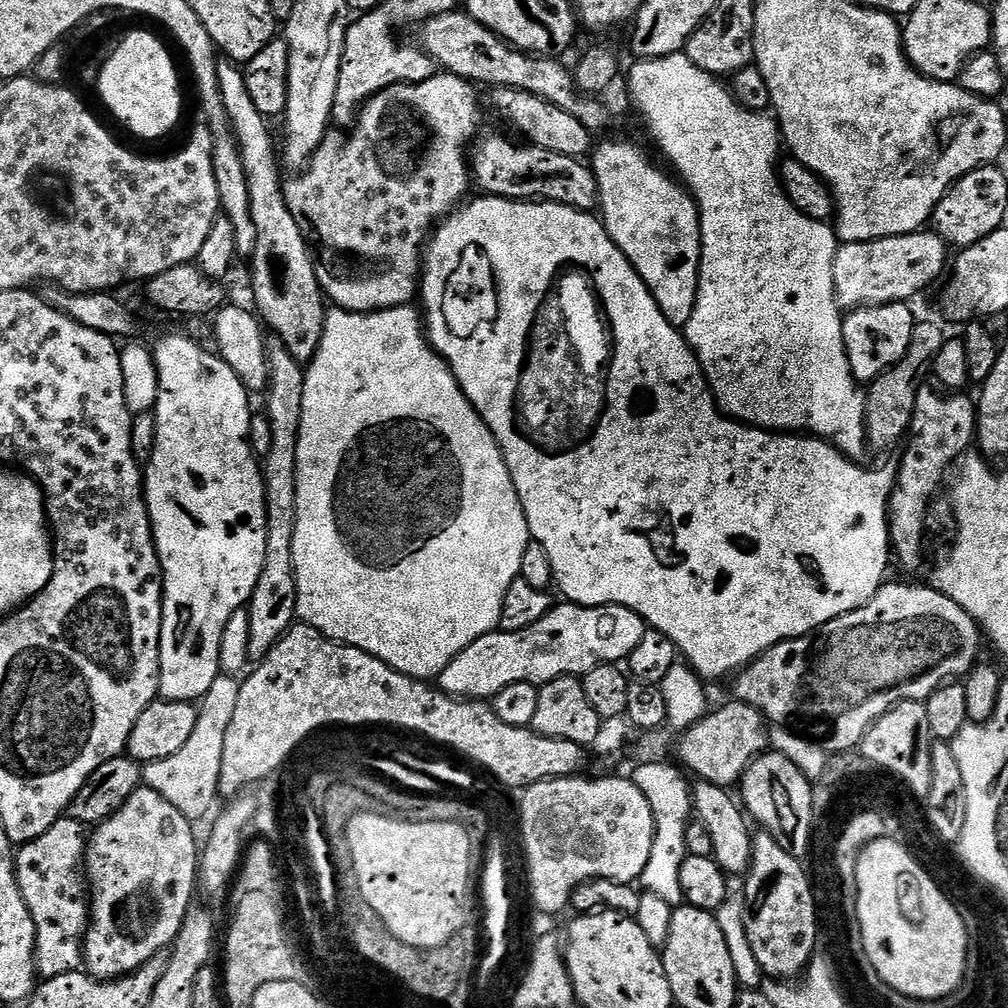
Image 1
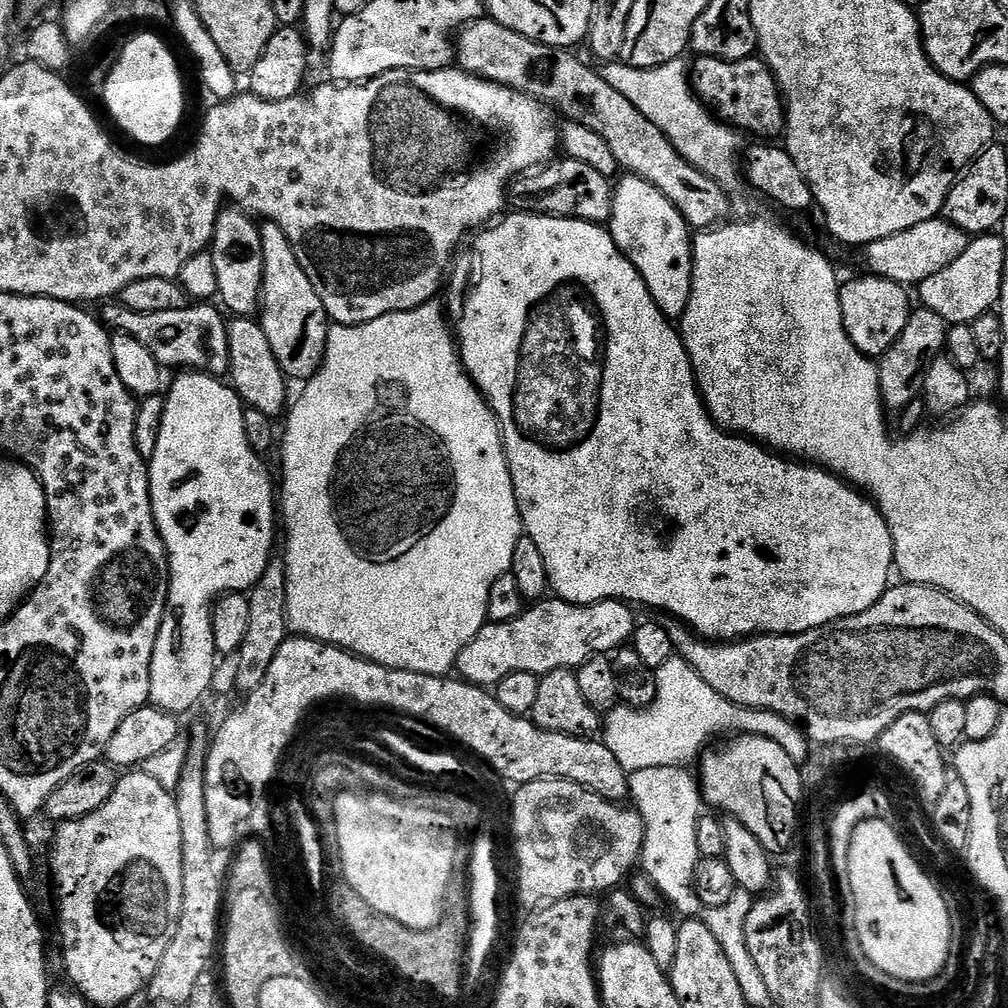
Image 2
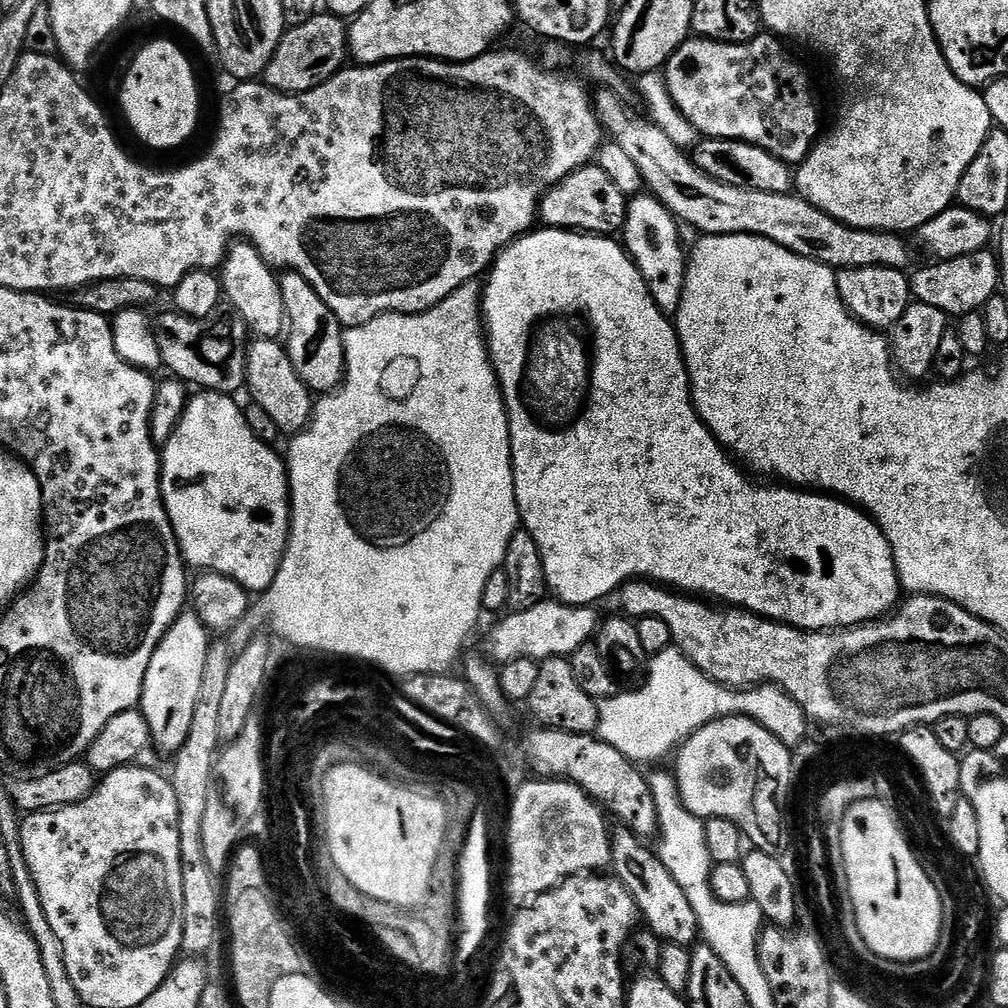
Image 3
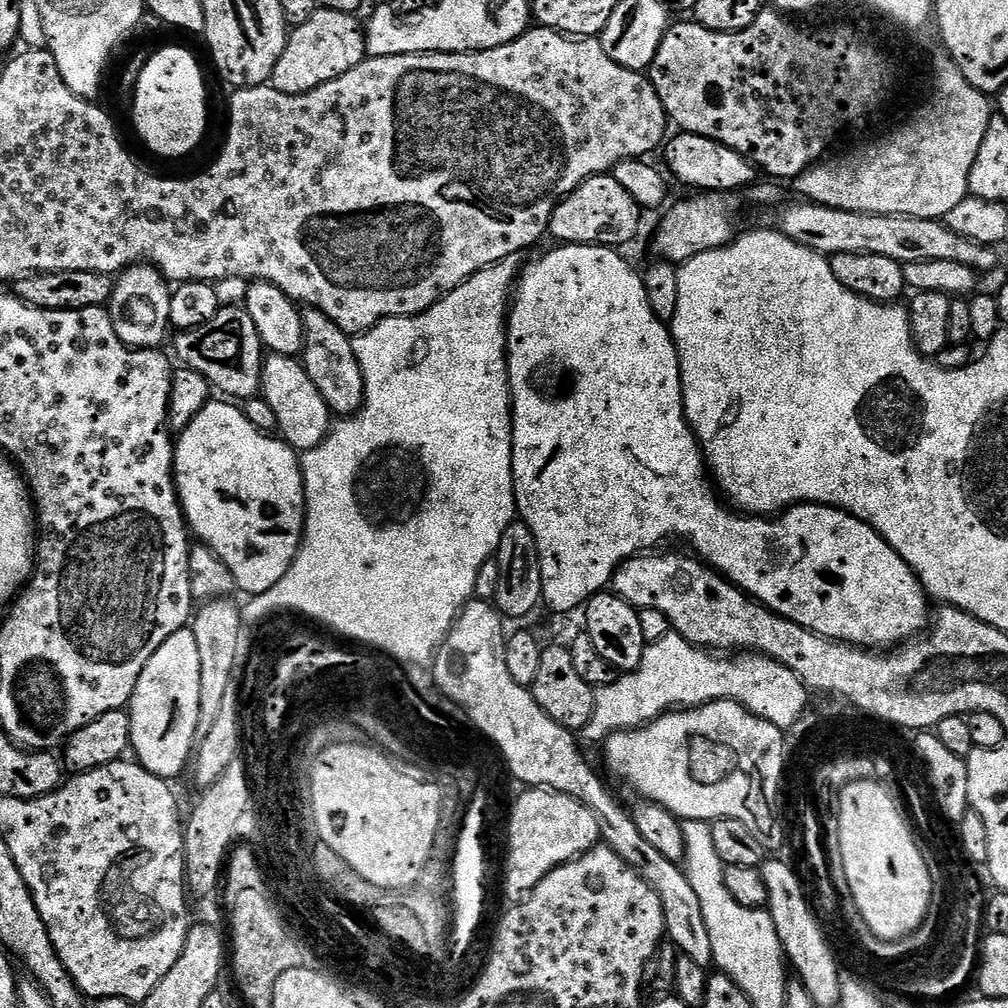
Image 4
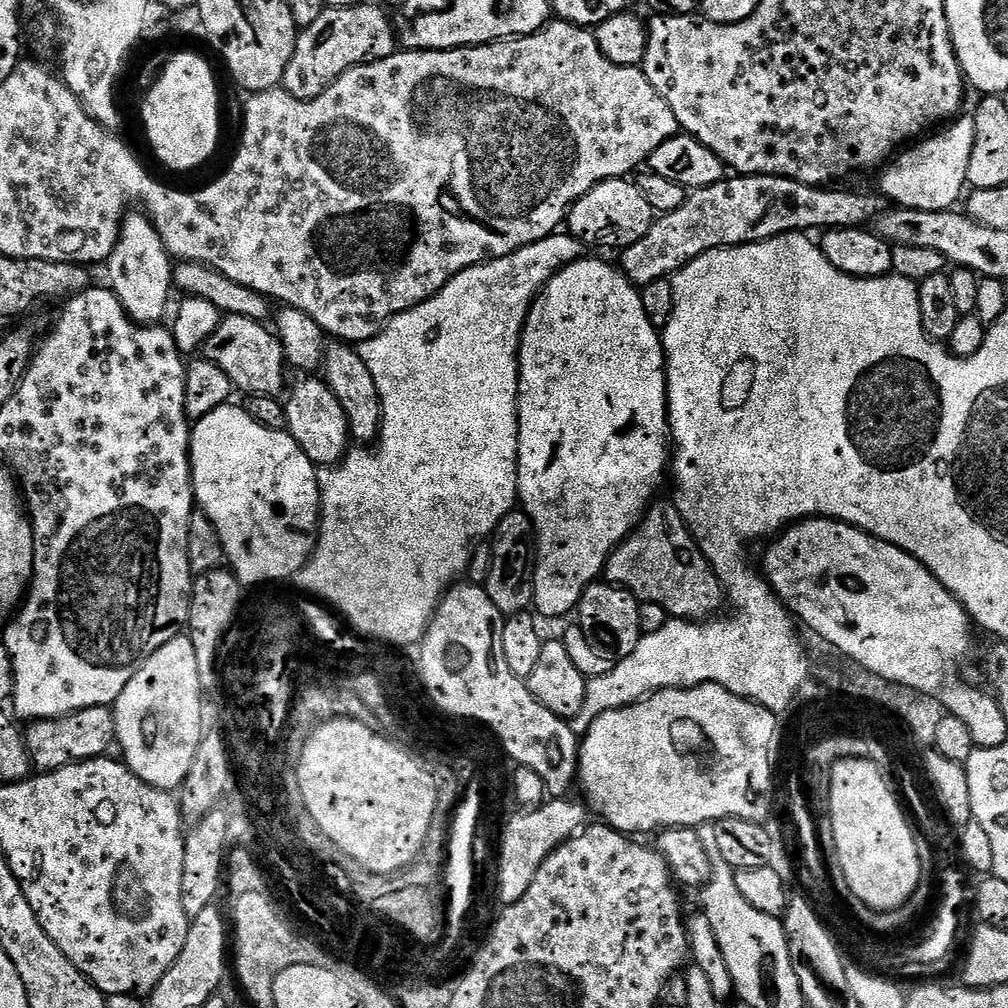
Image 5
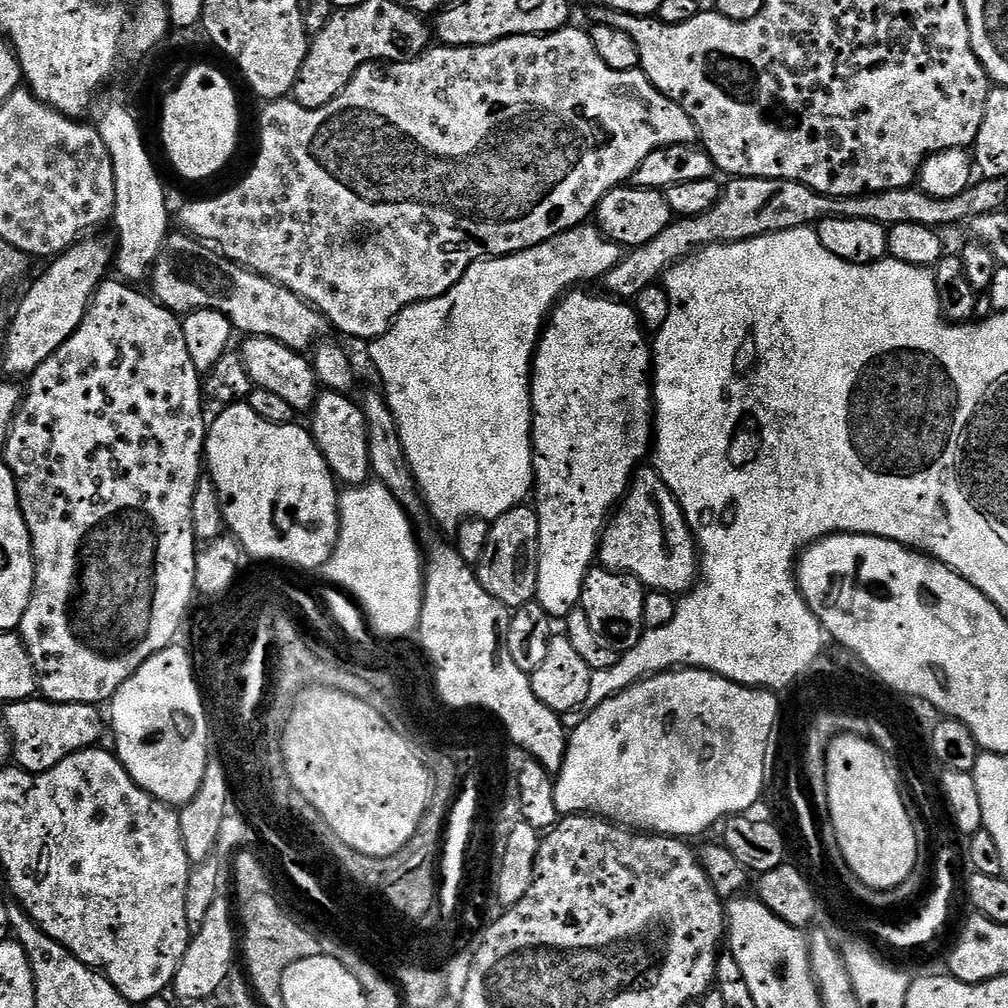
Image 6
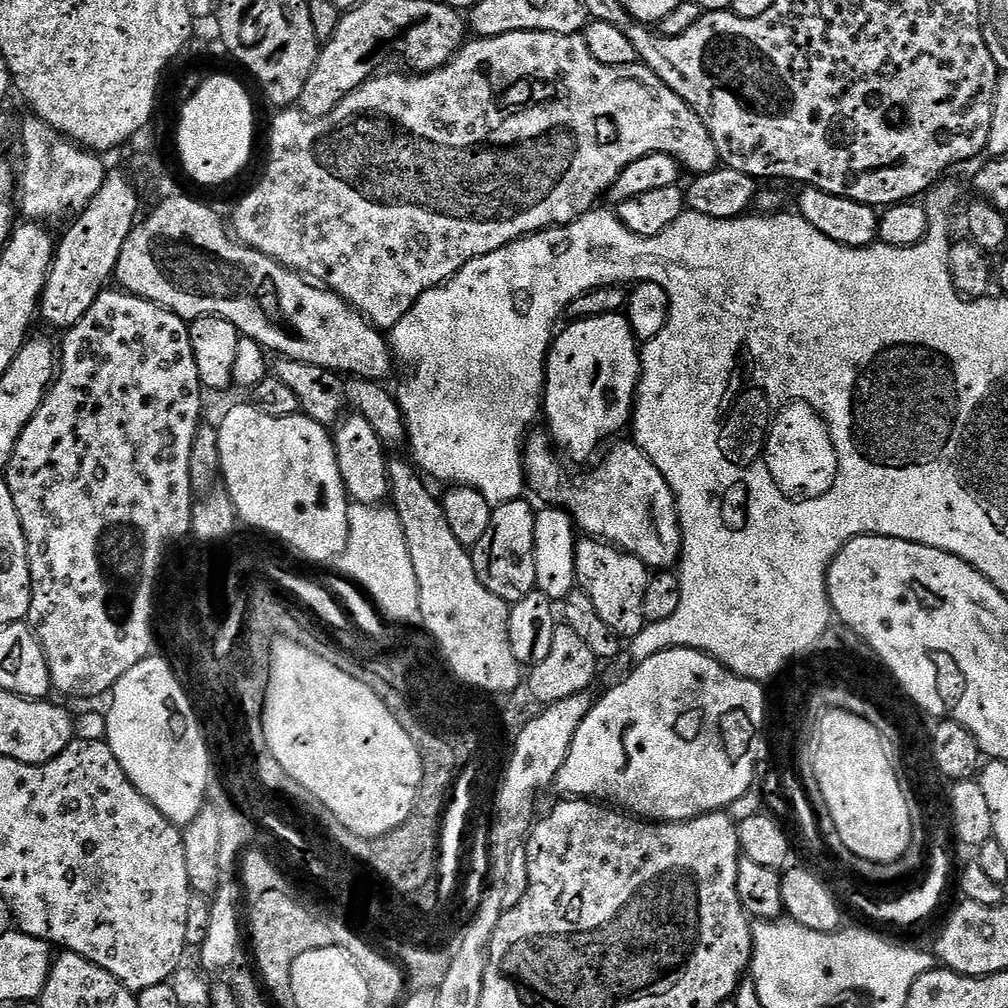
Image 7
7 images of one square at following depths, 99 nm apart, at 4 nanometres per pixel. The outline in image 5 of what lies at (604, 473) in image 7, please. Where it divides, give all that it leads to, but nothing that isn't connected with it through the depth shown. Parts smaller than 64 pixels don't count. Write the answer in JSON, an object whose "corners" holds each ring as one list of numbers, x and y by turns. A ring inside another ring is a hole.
{"corners":[[657,499,648,507,632,535,609,554,602,576,641,602,658,602,669,617,678,620,706,620,715,617,726,604,723,584,671,499]]}

